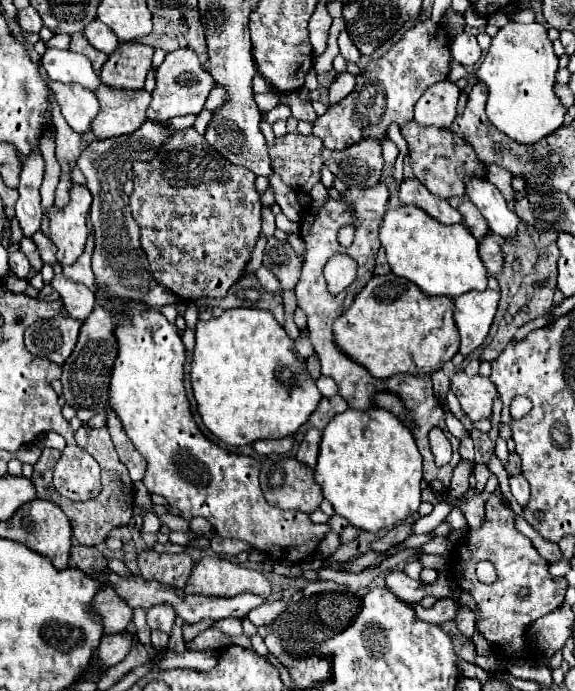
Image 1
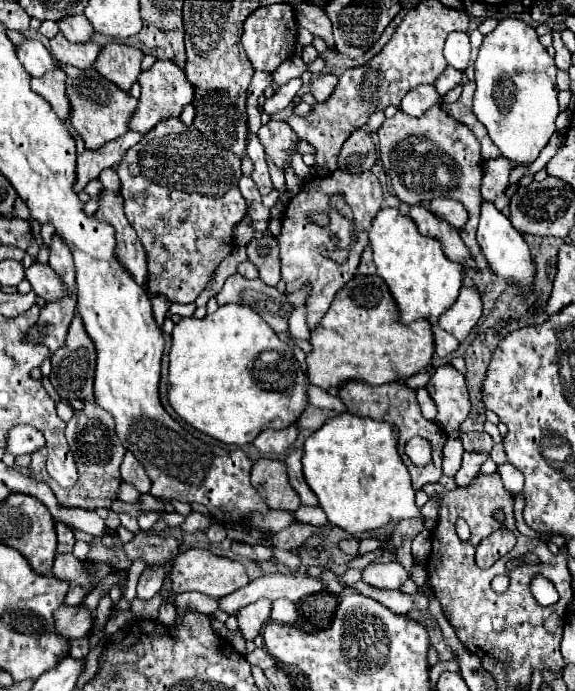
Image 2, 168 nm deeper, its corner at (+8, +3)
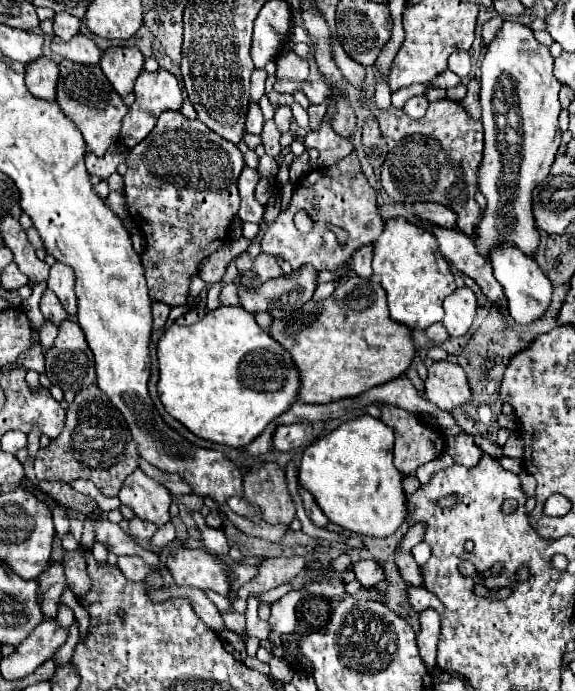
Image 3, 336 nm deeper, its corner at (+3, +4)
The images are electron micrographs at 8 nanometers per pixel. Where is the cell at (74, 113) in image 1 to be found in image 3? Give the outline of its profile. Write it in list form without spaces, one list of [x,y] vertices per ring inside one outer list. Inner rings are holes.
[[[41,56],[25,68],[25,84],[31,94],[47,102],[55,102],[55,88],[59,76],[59,64]]]

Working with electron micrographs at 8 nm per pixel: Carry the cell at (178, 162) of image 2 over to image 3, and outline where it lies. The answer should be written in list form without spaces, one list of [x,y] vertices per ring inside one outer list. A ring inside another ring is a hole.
[[[163,112],[157,126],[149,136],[137,144],[127,158],[125,172],[125,198],[127,210],[145,236],[145,252],[141,254],[149,296],[169,306],[183,306],[187,302],[189,284],[199,274],[201,262],[217,252],[227,240],[227,228],[239,212],[237,180],[245,168],[239,148],[215,132],[211,132],[201,120],[187,120],[181,112]]]

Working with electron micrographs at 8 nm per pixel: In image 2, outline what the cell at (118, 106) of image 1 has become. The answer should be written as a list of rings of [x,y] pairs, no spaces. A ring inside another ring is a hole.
[[[64,65],[66,73],[66,95],[70,101],[70,127],[76,129],[76,133],[84,139],[86,149],[94,151],[102,145],[122,137],[128,131],[128,117],[132,117],[138,101],[132,99],[126,91],[118,89],[110,81],[106,81],[94,67],[92,69],[78,69]]]

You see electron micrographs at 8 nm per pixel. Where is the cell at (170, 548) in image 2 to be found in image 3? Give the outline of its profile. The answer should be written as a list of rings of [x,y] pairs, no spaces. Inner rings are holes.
[[[133,518],[129,520],[129,528],[127,528],[127,534],[135,536],[135,540],[149,540],[153,538],[157,532],[157,526],[147,522],[147,520],[141,520],[141,518]]]

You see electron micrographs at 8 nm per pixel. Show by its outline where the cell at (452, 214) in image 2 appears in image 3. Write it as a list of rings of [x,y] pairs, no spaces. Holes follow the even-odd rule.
[[[419,202],[419,204],[415,204],[415,212],[423,220],[427,220],[431,224],[437,224],[437,226],[443,226],[443,228],[455,228],[455,224],[457,224],[455,212],[451,212],[451,208],[447,208],[443,204]]]

